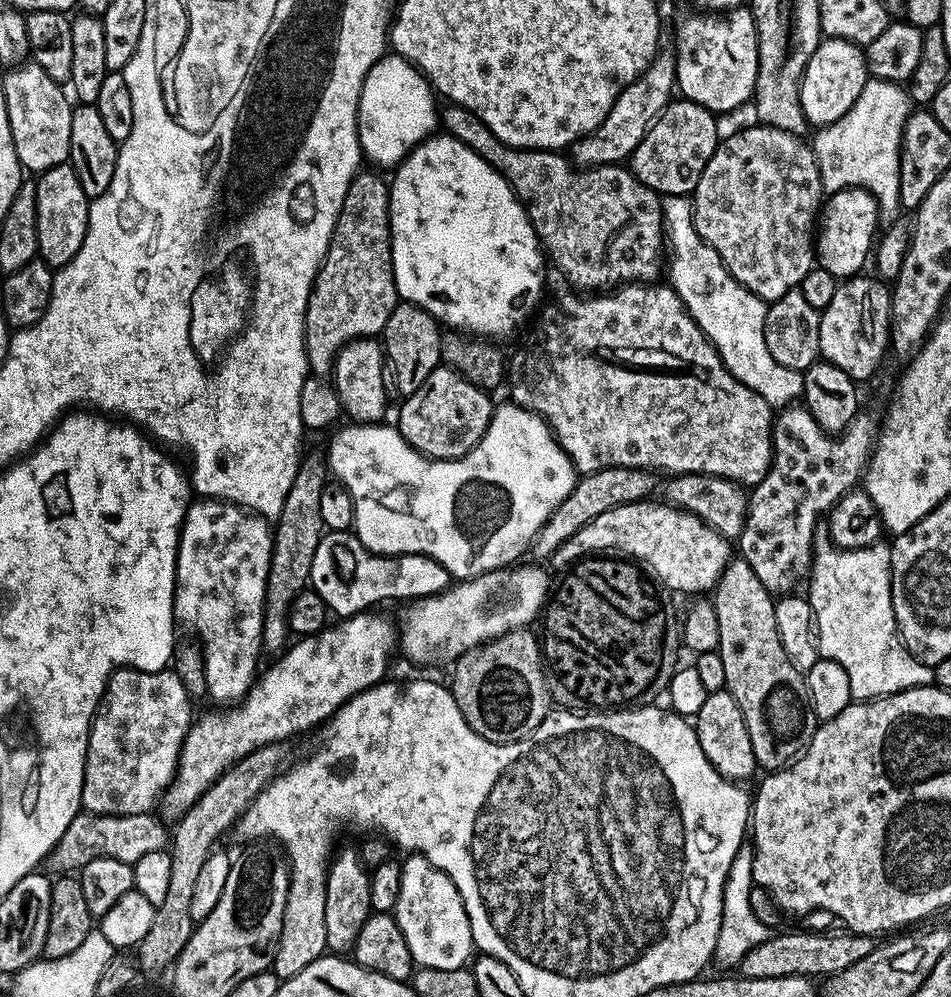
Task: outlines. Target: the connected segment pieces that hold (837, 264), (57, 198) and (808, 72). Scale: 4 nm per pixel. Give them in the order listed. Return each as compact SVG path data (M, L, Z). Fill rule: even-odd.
M849 186L833 191L829 196L832 197L830 197L829 200L827 197L827 199L823 201L822 207L818 213L818 227L815 229L814 232L814 260L815 263L819 265L819 267L825 268L826 270L830 270L830 274L834 274L838 278L851 278L857 275L857 273L859 273L861 269L863 269L860 267L862 267L863 264L867 262L867 260L869 263L870 253L873 251L874 241L877 239L878 236L878 228L876 232L876 219L878 219L879 216L882 215L882 212L877 205L876 199L874 199L874 197L872 197L870 193L868 193L868 191L865 190L865 188L854 188Z
M71 163L59 164L39 173L36 180L38 194L38 256L49 268L59 270L78 254L88 229L90 197L78 182L78 174Z
M821 39L818 50L814 50L810 62L804 68L804 76L800 80L800 105L809 125L827 126L842 119L850 110L850 106L854 106L854 102L858 102L858 98L869 79L866 52L861 45L852 44L849 40Z

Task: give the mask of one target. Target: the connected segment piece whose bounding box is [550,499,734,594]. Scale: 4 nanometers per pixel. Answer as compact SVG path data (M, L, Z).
M651 499L642 500L638 504L614 506L614 510L606 510L606 514L598 514L598 518L594 518L594 522L586 522L586 526L582 526L582 530L578 530L578 534L574 534L574 538L570 538L566 542L562 542L562 546L558 546L558 550L553 552L550 557L550 564L560 568L559 570L564 570L593 554L619 554L621 557L631 558L636 562L641 560L645 564L643 567L649 573L652 571L651 575L657 581L660 579L672 592L711 593L722 578L729 560L733 559L733 545L709 524L702 523L693 512L686 512L663 502L652 503Z

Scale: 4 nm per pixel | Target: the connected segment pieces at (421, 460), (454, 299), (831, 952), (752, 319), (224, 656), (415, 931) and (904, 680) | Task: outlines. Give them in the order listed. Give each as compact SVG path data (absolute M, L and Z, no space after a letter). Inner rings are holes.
M511 402L495 405L492 421L486 434L460 460L429 459L429 457L422 455L418 449L410 447L404 435L400 433L399 427L387 428L386 425L387 423L384 422L356 422L348 426L352 428L342 429L328 444L327 467L330 469L331 475L344 485L352 499L356 515L354 534L364 543L365 548L375 552L377 556L401 556L413 552L434 558L442 566L446 566L449 577L455 578L457 581L473 580L474 577L487 572L515 565L521 559L519 556L523 552L525 555L531 549L533 538L542 530L542 526L548 521L550 514L554 514L554 510L558 510L558 506L562 506L562 502L570 494L570 490L574 490L578 479L578 473L572 465L572 459L561 450L560 443L553 436L548 423L536 412L526 410Z
M433 134L428 139L423 140L409 156L404 159L404 163L399 165L395 169L394 175L390 180L390 191L388 193L388 210L390 213L390 219L392 222L392 273L394 274L394 282L396 283L396 295L401 301L416 304L419 308L425 308L441 325L447 326L452 330L459 330L465 334L475 334L480 338L500 338L496 336L508 336L515 330L519 324L527 322L531 316L541 307L542 299L540 295L544 292L544 260L546 264L546 256L542 251L542 245L540 243L540 237L537 236L534 226L528 221L528 211L524 209L523 204L520 203L520 199L516 196L516 192L506 182L506 178L502 178L502 174L498 174L494 170L494 166L490 166L487 162L477 154L474 150L470 150L470 146L466 146L456 136L449 136L447 134Z
M784 932L781 936L770 937L769 940L761 939L742 958L738 965L739 975L745 980L782 978L783 976L831 978L837 972L846 971L852 961L861 959L862 956L859 944L861 941L851 935L843 935L828 937L819 936L816 932Z
M664 196L664 231L666 244L670 249L670 259L666 264L666 276L670 279L670 286L682 298L684 308L692 315L694 322L704 331L705 338L715 346L720 360L726 370L738 382L742 382L750 390L754 390L773 409L783 410L795 405L804 394L804 374L795 372L778 362L774 362L774 354L766 350L766 334L764 333L764 319L768 313L768 304L759 300L754 293L746 290L730 275L722 258L698 234L692 217L692 201L688 196Z
M200 498L189 503L188 512L184 516L184 524L180 527L180 545L176 551L176 593L174 594L173 614L177 621L188 628L193 628L200 635L199 643L202 645L204 655L205 676L208 683L207 695L216 700L234 700L239 701L241 697L248 692L254 681L257 679L256 659L262 656L262 630L264 629L264 603L266 602L266 590L268 589L268 575L270 574L270 562L272 561L272 533L273 525L265 517L247 511L239 504L233 504L226 500L217 500L215 498Z
M419 854L409 856L412 857L408 861L405 859L402 864L402 890L398 894L394 915L413 961L421 968L433 968L434 970L458 970L463 968L473 959L474 945L470 922L462 898L458 894L452 879L444 871L434 867L424 856Z
M818 528L812 546L813 562L808 575L810 586L806 598L816 614L816 646L821 657L837 660L848 671L853 701L867 702L894 692L905 692L908 688L931 685L934 680L933 669L919 664L900 645L896 612L892 608L891 545L879 540L868 547L842 549L833 546L827 529ZM880 660L888 663L888 673L884 677L880 677Z

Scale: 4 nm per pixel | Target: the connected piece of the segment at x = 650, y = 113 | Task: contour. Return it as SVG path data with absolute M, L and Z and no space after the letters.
M657 51L648 68L630 86L618 94L610 114L588 136L571 145L570 156L581 169L605 168L607 164L623 165L642 142L661 112L672 103L676 86L676 58L671 51Z

